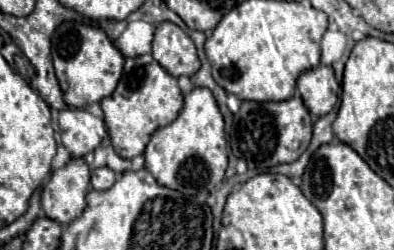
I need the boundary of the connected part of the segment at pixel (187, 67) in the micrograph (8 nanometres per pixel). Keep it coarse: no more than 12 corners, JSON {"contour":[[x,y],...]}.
{"contour":[[171,21],[157,25],[153,57],[173,77],[201,67],[195,43]]}

